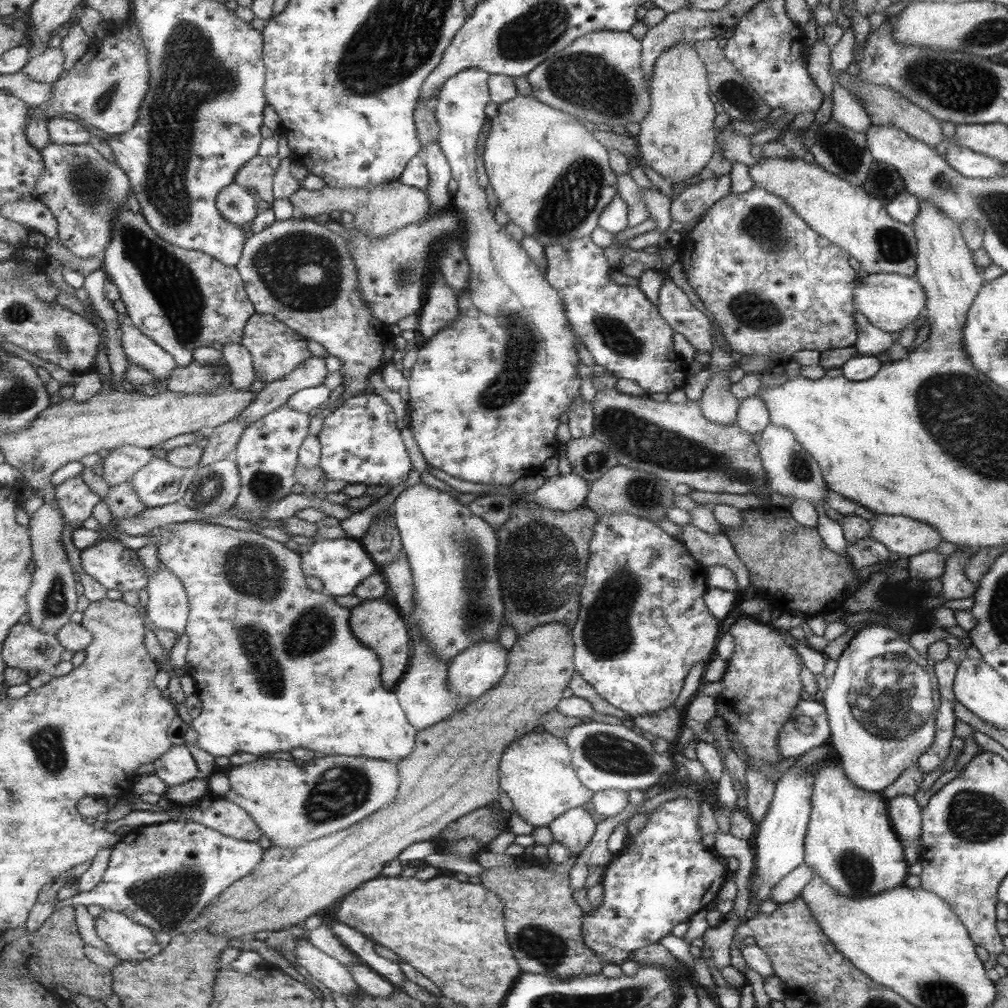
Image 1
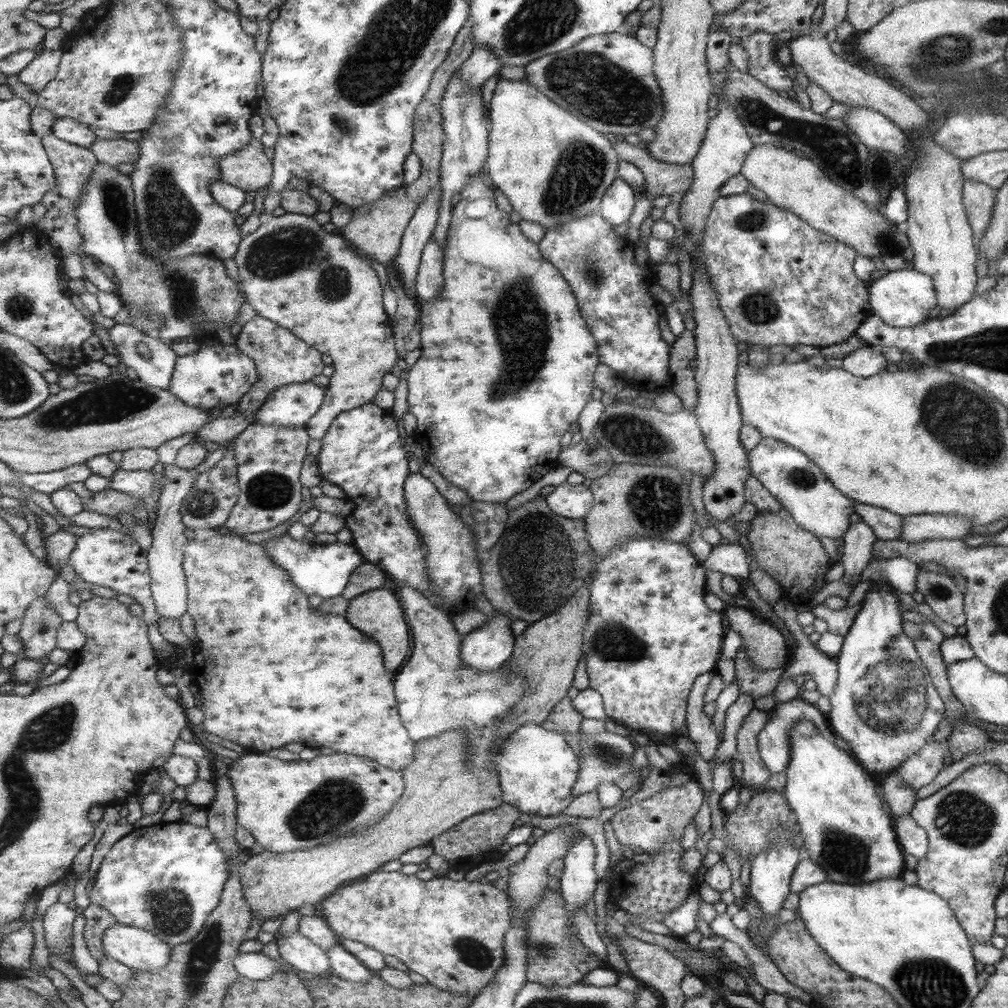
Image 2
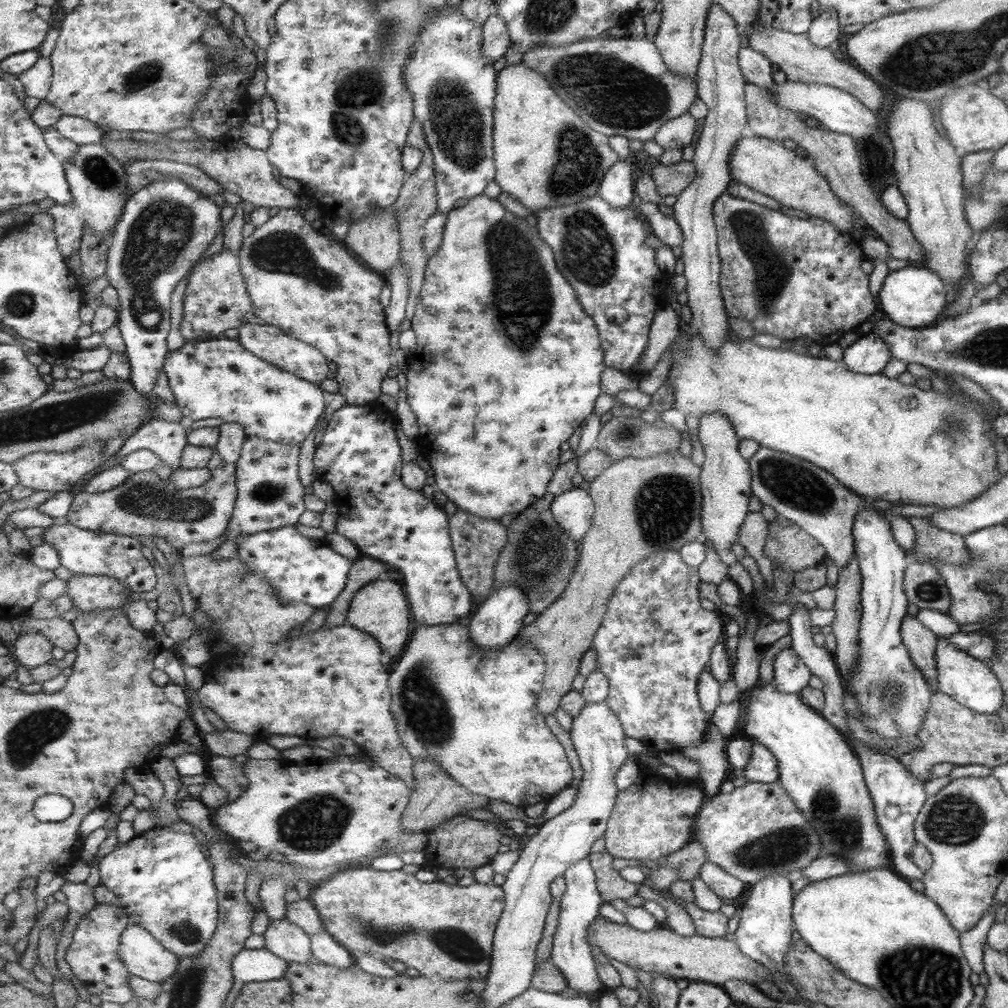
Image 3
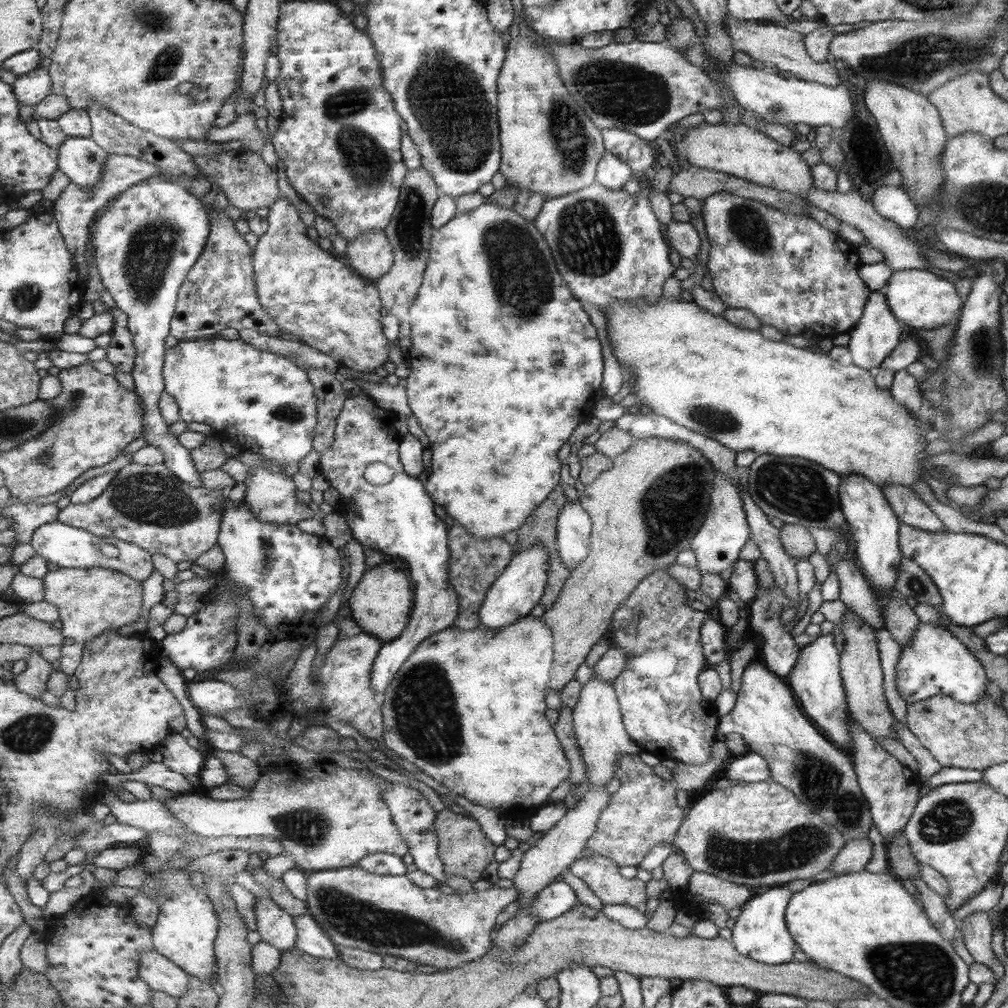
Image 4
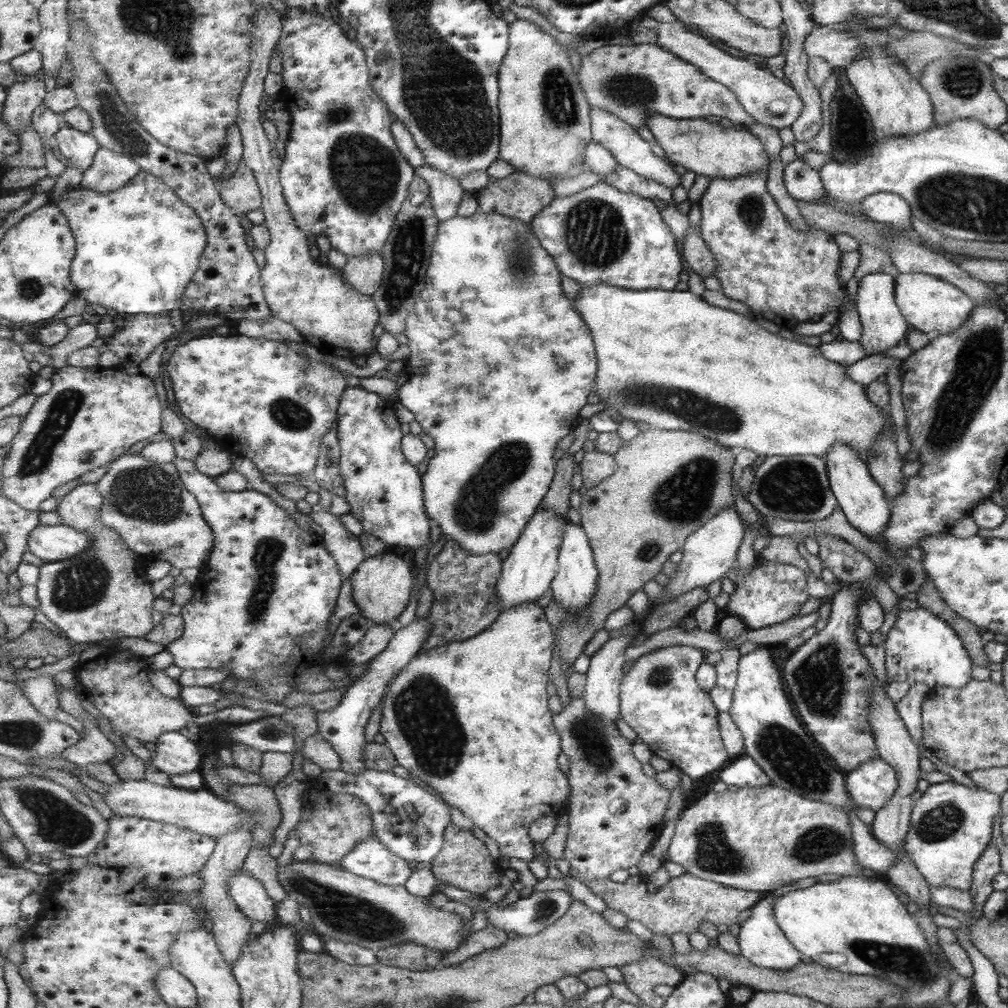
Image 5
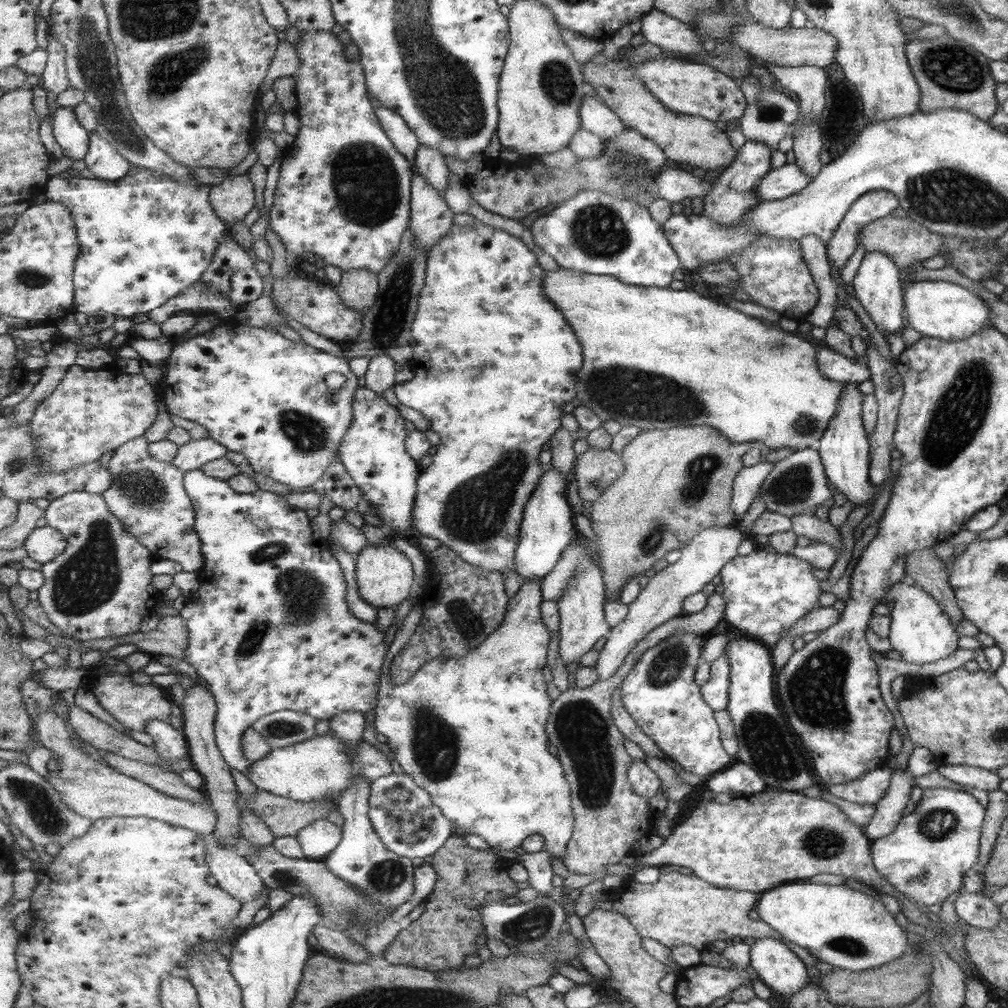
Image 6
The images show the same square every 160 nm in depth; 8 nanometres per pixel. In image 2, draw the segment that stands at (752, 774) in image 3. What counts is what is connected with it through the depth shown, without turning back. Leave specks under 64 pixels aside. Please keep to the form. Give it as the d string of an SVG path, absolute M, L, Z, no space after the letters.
M795 697L786 702L776 703L769 711L769 718L756 734L760 759L770 774L783 772L790 759L788 732L798 720L809 720L815 729L829 728L827 716L816 705Z

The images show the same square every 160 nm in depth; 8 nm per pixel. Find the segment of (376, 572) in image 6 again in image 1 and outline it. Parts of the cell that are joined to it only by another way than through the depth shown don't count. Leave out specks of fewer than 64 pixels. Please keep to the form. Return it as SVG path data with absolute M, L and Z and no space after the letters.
M383 599L362 600L350 611L350 623L357 638L382 659L384 686L392 691L395 690L396 686L402 681L405 672L408 672L409 658L412 658L411 648L409 648L412 636L409 636L409 628L405 624L405 620L401 618L401 614L391 604L387 604Z

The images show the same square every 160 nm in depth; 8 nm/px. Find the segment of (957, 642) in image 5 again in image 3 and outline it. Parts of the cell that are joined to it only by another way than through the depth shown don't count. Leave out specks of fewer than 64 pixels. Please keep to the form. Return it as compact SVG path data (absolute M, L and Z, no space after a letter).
M936 635L935 641L935 680L936 691L950 695L955 702L962 703L969 710L979 714L996 713L1003 705L1003 693L1001 683L990 671L986 661L973 658L955 646L951 646L946 637Z

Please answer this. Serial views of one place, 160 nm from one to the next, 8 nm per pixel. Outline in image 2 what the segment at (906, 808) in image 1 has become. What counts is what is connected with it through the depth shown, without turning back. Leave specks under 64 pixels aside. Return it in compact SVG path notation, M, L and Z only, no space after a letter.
M907 812L896 820L895 834L898 835L899 846L903 848L903 854L913 856L917 861L925 857L928 846L925 831L915 824Z

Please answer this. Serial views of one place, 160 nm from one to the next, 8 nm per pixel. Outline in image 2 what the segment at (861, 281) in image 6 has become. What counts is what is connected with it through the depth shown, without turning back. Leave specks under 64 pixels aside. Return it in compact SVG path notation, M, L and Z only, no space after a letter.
M863 345L847 353L841 359L843 371L849 372L857 378L870 378L886 373L886 357L880 347Z

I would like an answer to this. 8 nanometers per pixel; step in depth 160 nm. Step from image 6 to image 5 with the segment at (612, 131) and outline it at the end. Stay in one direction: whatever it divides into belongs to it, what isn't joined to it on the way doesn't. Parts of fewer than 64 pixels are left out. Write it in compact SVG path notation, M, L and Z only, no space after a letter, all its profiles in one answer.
M592 107L590 117L592 133L594 134L593 141L597 141L608 148L614 154L619 166L623 166L623 168L627 168L647 180L662 184L670 190L679 184L680 176L675 172L673 165L661 154L653 154L649 144L639 137L635 128L630 124L623 122L615 114L597 107Z

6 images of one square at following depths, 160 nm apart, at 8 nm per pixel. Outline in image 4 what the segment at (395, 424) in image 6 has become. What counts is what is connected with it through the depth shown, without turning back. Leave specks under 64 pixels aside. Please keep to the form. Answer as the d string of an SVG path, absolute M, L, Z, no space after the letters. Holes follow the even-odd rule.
M366 394L351 396L345 402L345 407L338 419L333 447L325 454L321 454L319 473L329 480L331 486L342 494L344 508L341 510L349 524L353 538L361 545L375 547L378 551L391 557L399 557L408 563L410 577L415 579L415 608L408 627L393 641L384 644L374 668L372 670L371 688L378 696L384 696L390 688L397 673L403 668L415 651L423 645L429 637L438 632L451 628L455 618L459 617L460 600L454 588L450 585L448 564L451 551L449 548L449 531L447 524L437 518L433 498L426 491L426 486L416 476L411 476L402 463L400 457L400 436L395 432L393 422L398 414L385 411ZM382 462L394 470L393 480L386 485L374 485L367 482L365 471L370 464Z

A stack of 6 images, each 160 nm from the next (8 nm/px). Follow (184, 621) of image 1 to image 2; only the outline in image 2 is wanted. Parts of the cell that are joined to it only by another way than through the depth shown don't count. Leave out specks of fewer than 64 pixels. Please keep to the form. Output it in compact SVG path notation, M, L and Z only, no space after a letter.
M172 464L164 469L166 473L166 483L162 488L159 497L159 509L156 523L153 526L154 544L147 552L150 558L150 571L154 580L152 589L154 590L154 599L161 613L162 618L181 618L185 612L188 612L188 578L184 569L186 560L186 546L190 542L189 538L185 537L185 525L183 525L183 517L181 517L182 499L184 499L195 486L195 483L202 479L202 475L194 470L187 470L177 464Z

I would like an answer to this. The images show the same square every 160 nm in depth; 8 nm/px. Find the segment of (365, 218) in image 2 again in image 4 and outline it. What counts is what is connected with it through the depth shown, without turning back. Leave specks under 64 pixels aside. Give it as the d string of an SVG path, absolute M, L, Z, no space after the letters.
M372 229L347 243L344 259L355 273L376 284L391 270L394 250L384 229Z

